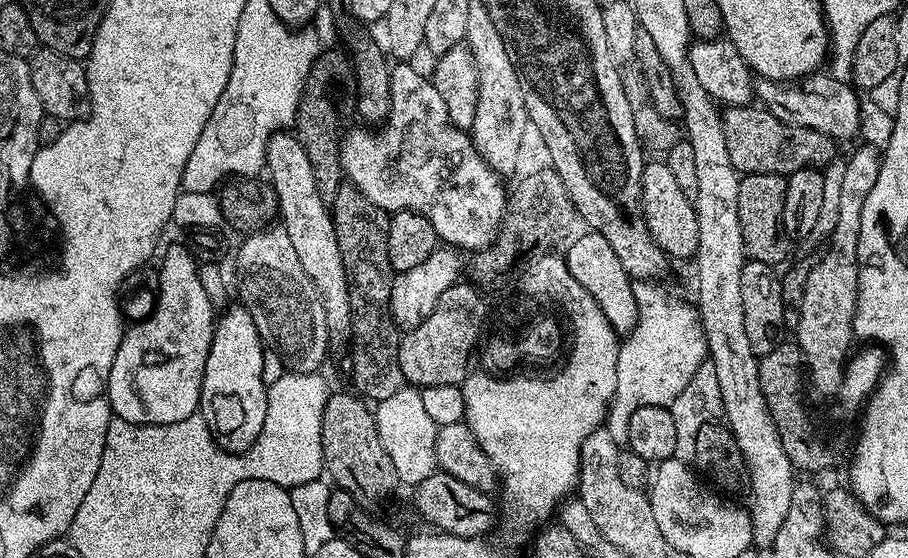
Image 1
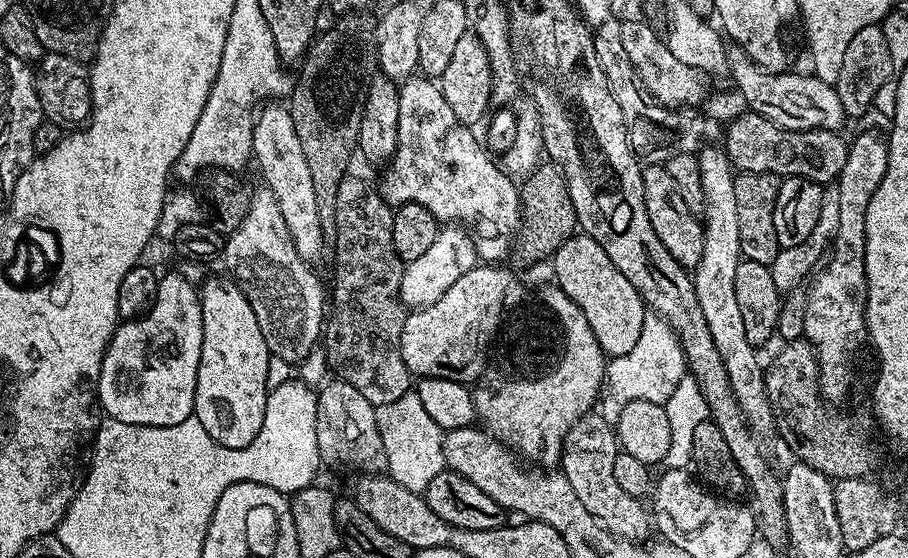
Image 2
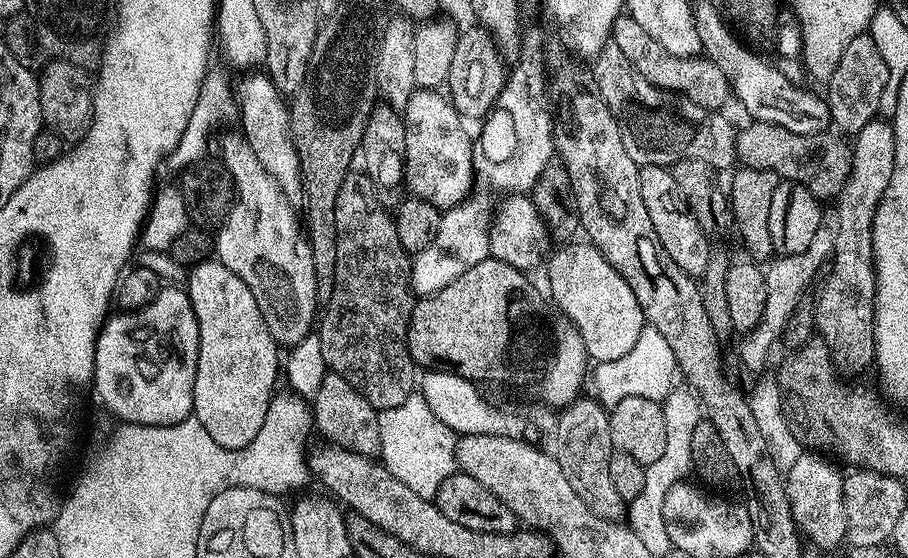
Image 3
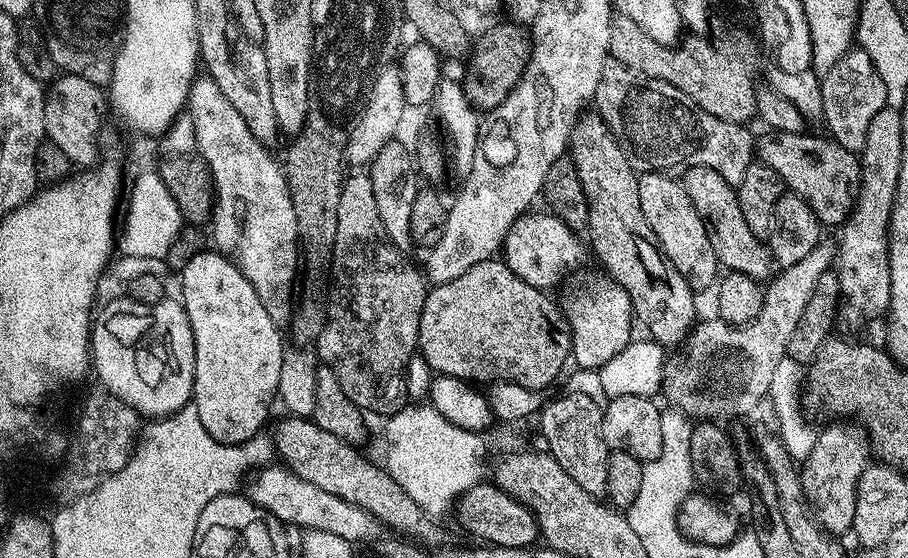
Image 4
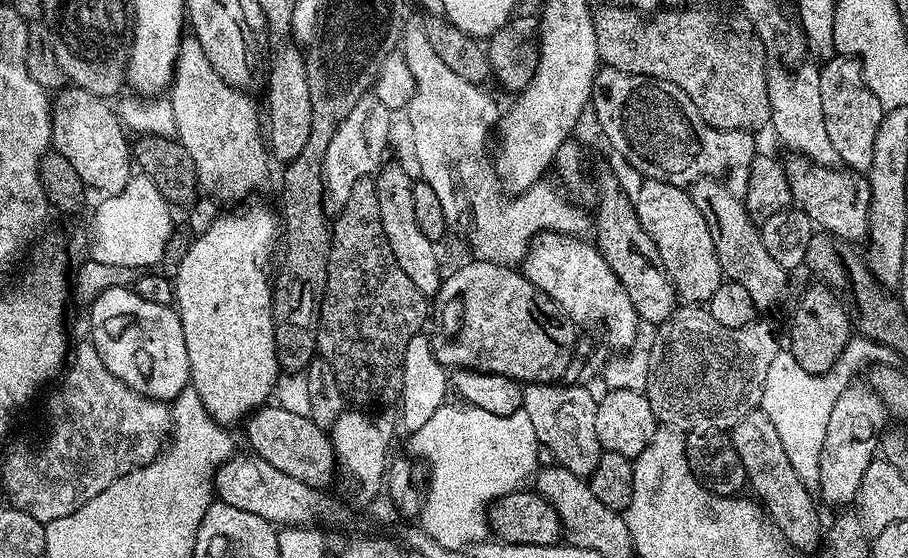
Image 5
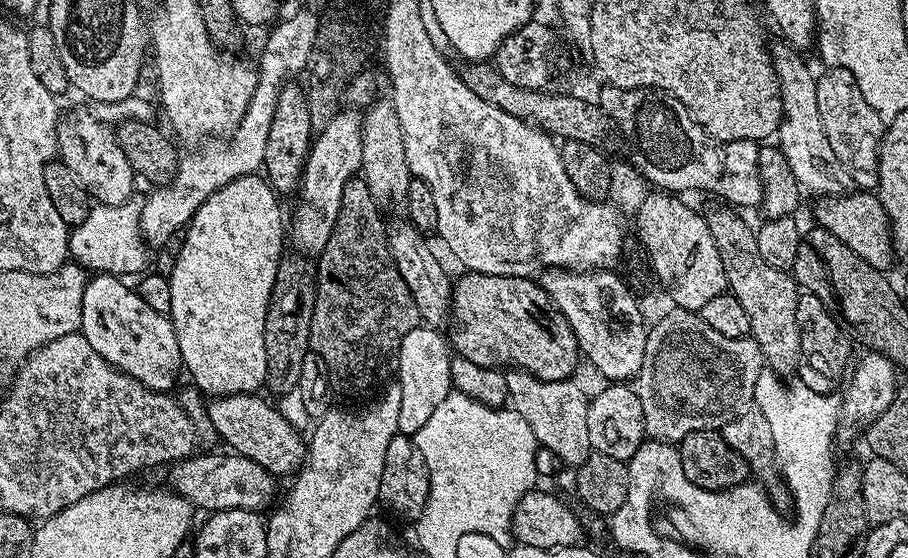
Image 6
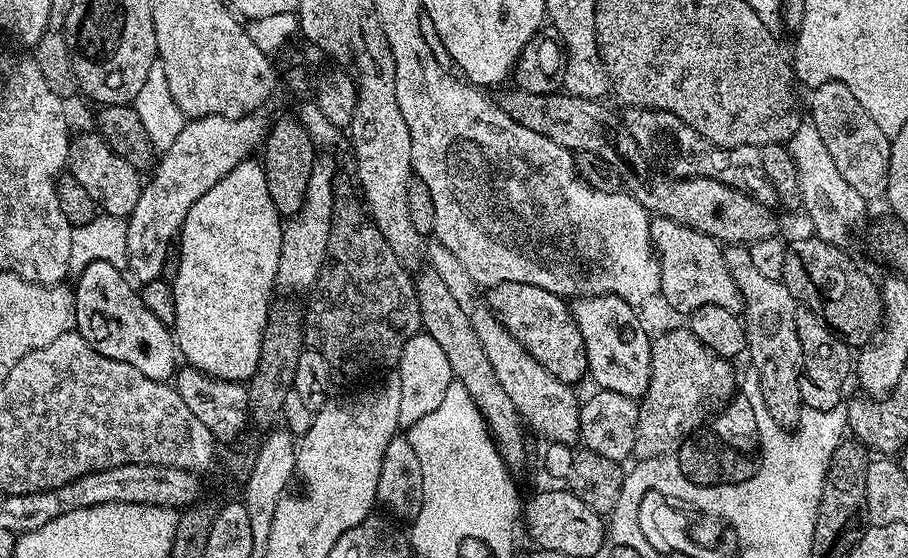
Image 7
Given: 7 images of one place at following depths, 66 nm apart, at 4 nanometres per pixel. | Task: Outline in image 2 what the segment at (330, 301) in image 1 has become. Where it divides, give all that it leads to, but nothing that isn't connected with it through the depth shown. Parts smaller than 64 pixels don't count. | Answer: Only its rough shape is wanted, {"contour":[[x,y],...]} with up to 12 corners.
{"contour":[[259,109],[254,164],[296,248],[324,248],[314,178],[291,111]]}

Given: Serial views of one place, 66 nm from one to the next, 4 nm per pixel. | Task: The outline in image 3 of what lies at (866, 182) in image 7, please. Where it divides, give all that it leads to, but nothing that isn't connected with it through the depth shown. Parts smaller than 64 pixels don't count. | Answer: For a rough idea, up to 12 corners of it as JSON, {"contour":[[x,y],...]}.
{"contour":[[870,34],[842,53],[826,96],[841,133],[877,119],[890,73]]}

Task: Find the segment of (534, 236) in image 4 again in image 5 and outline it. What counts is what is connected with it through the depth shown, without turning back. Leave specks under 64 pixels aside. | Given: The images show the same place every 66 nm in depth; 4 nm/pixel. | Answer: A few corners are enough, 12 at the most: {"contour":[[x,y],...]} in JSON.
{"contour":[[558,232],[520,271],[614,352],[640,319],[593,243]]}

